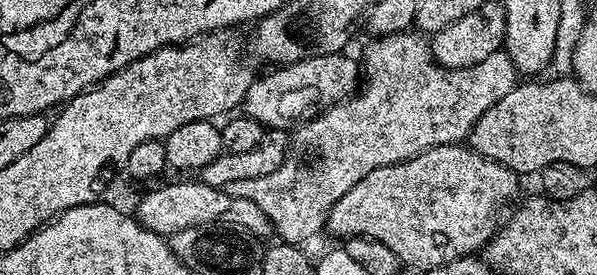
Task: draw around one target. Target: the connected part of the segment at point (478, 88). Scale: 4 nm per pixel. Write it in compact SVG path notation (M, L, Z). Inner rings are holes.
M405 30L397 35L372 38L367 52L361 55L361 67L366 75L361 90L343 103L335 104L328 111L322 111L294 128L293 135L303 139L307 146L307 159L289 157L281 169L269 173L269 177L233 181L233 185L226 187L232 197L245 197L245 201L253 201L253 205L269 217L272 232L282 242L303 245L306 239L313 238L318 231L322 232L333 205L337 205L337 201L341 201L341 197L345 197L345 193L349 193L361 177L373 173L373 169L402 163L445 143L462 144L470 136L473 125L477 125L481 113L497 105L505 93L517 86L517 72L506 50L501 49L493 53L493 57L485 57L485 61L472 67L449 69L435 61L431 44L422 34L411 34L410 30Z

